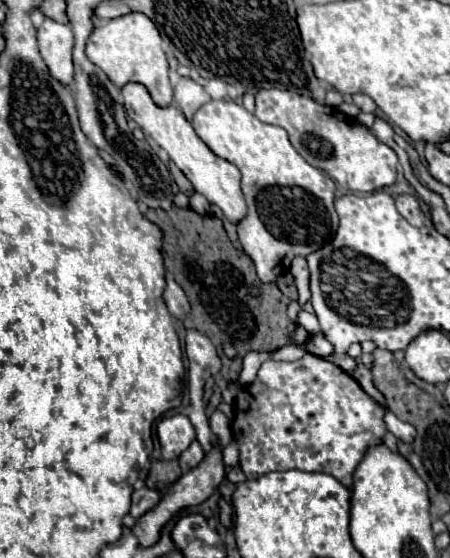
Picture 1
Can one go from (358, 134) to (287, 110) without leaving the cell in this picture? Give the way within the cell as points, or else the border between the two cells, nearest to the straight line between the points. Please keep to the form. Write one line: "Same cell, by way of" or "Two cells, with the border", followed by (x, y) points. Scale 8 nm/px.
Same cell, by way of (322, 124)

